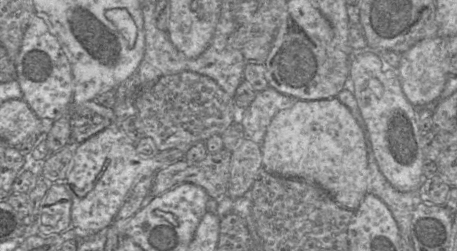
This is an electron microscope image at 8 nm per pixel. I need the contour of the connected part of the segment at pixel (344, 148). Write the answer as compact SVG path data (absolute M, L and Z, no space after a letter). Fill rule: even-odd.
M337 97L320 99L320 100L298 100L293 106L287 109L280 110L270 122L264 140L261 143L262 150L262 164L263 168L275 175L282 177L289 177L293 179L300 179L308 182L312 182L324 191L326 191L334 201L343 208L356 211L360 206L364 196L368 193L367 188L367 176L368 176L368 161L367 151L363 132L358 125L356 119L353 117L349 108L344 105Z

